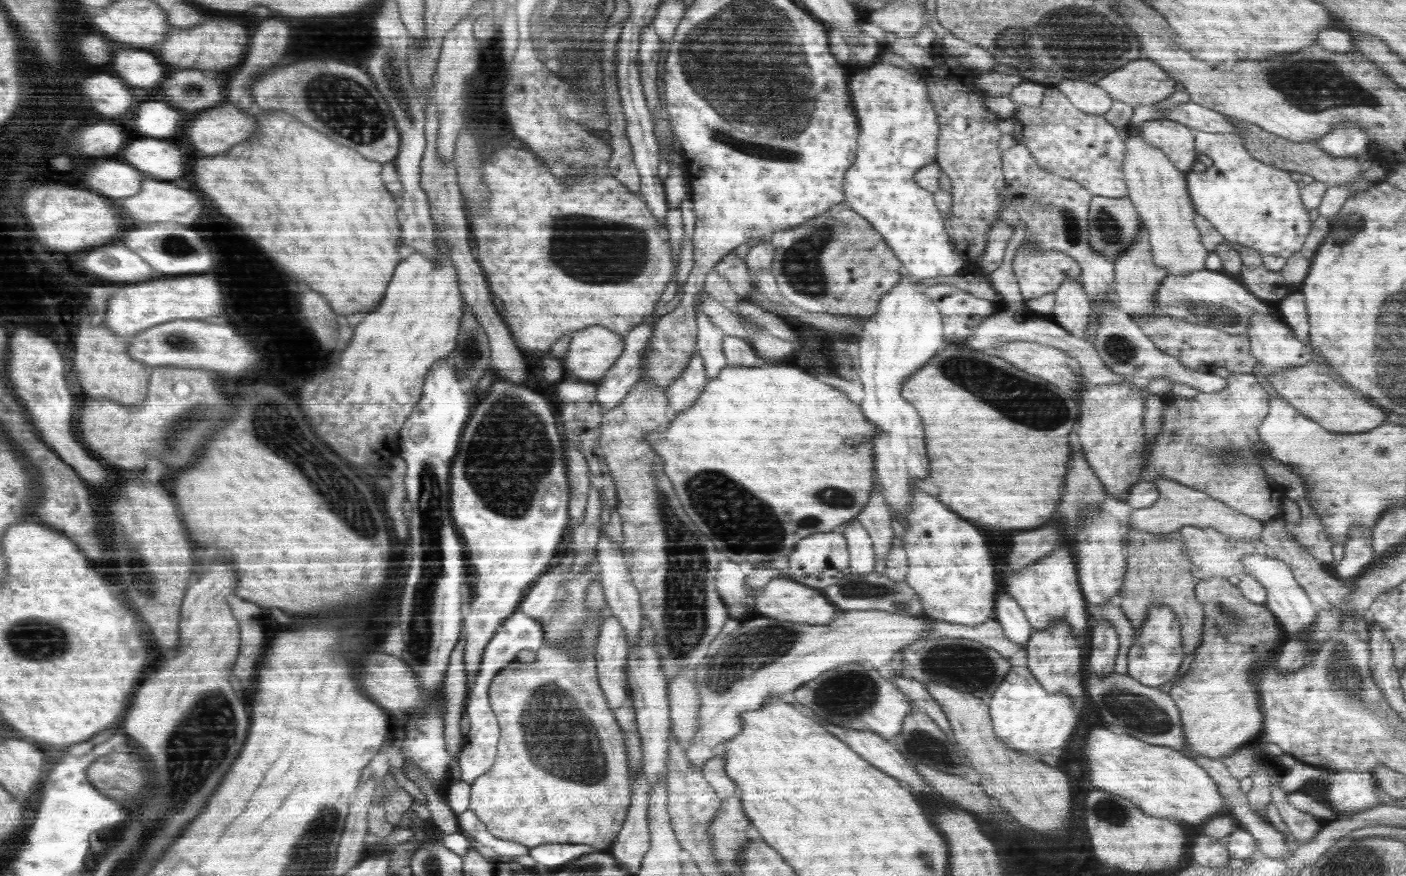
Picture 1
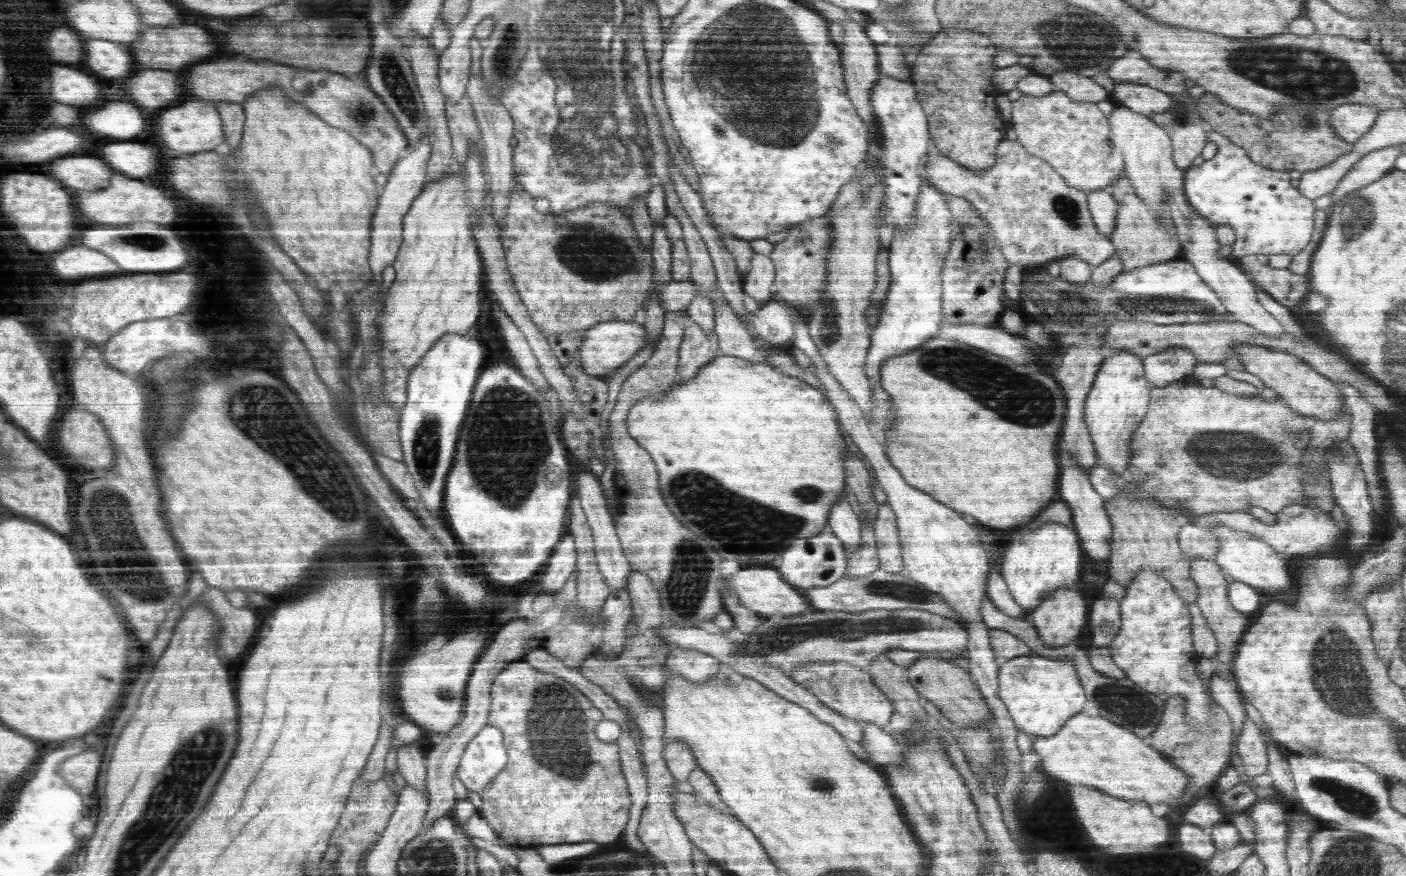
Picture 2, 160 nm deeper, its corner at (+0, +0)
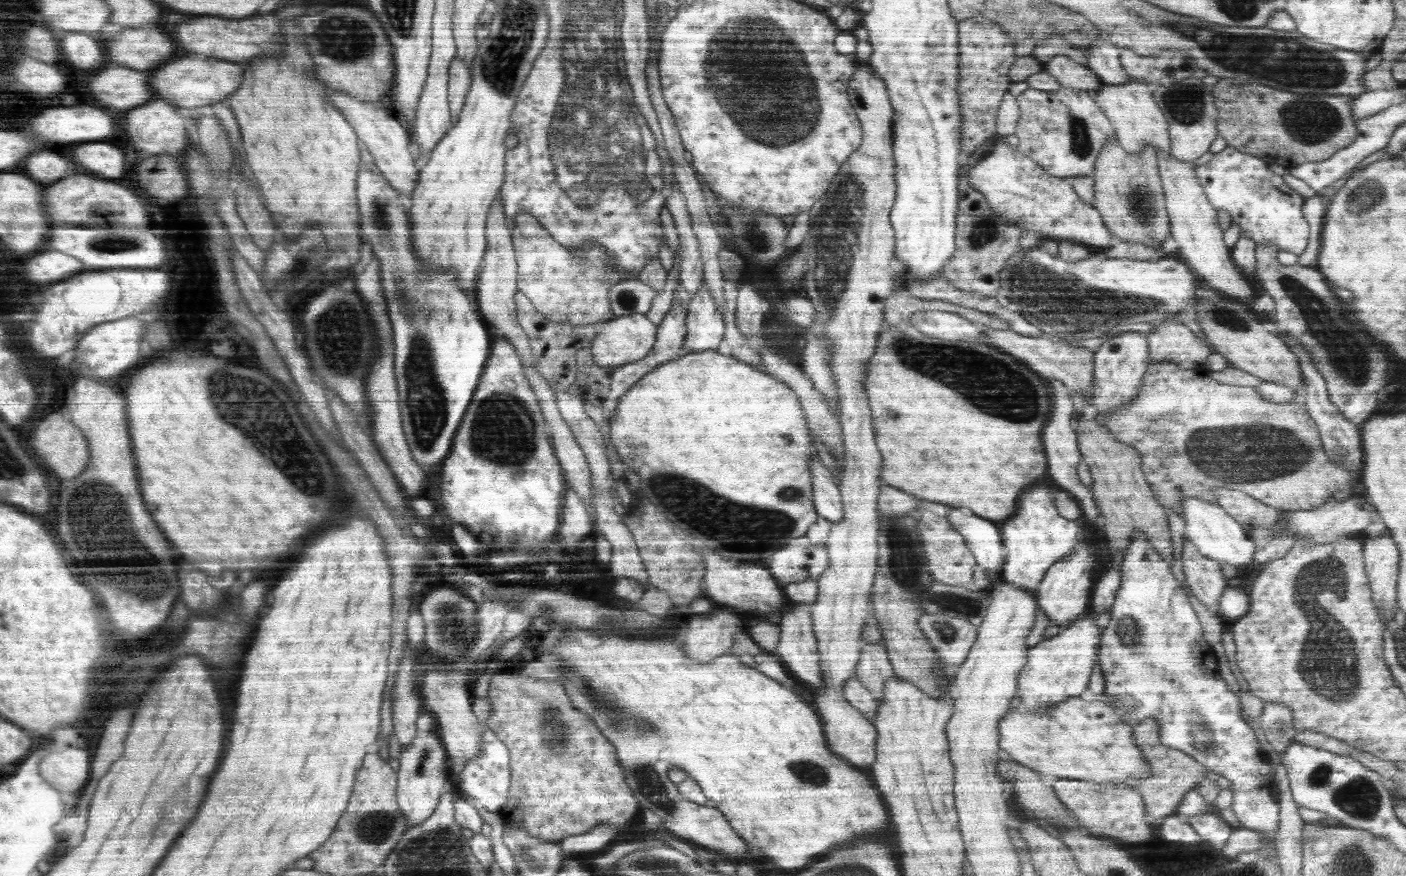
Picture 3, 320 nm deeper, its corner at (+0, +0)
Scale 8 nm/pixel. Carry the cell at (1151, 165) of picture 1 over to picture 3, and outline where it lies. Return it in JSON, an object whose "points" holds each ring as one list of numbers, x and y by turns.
{"points":[[1130,76,1127,83,1122,83,1121,85,1103,83,1096,91,1094,100,1115,128,1114,132,1119,145,1127,153,1137,153,1146,145,1152,145,1156,152,1165,152,1167,156,1171,154,1169,126,1164,116,1162,116,1160,108,1156,106,1153,91,1154,87,1149,82,1142,82]]}

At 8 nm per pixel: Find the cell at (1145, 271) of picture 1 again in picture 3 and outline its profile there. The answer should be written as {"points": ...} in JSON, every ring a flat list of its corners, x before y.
{"points":[[1117,138,1108,141,1095,160,1093,205,1099,210,1107,229,1122,241,1162,245,1171,234,1163,186,1157,167,1157,153,1146,145,1137,153,1127,153]]}

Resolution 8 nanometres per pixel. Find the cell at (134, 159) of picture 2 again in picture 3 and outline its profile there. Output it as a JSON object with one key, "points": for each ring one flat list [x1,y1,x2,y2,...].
{"points":[[90,142,74,150,73,158,83,170,100,178,120,178,130,168,126,152,108,142]]}

